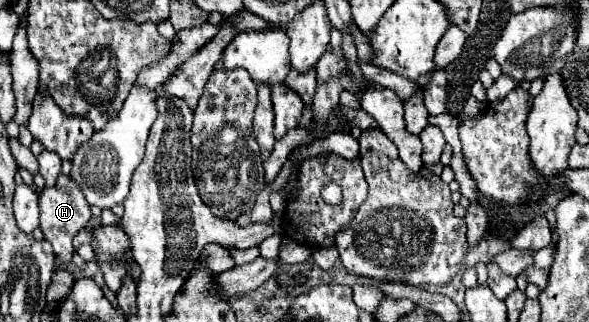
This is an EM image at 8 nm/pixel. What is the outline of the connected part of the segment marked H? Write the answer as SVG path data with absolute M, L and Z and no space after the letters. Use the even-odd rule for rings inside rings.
M61 173L53 187L45 187L41 191L41 195L39 195L39 209L41 209L41 231L45 233L45 239L51 241L57 259L61 259L63 263L69 263L71 255L73 255L71 241L87 225L87 221L91 219L89 205L85 201L83 193L79 191L79 185L71 177Z

